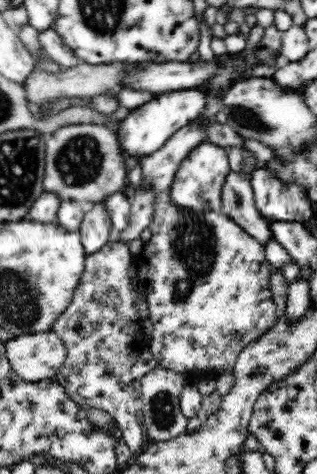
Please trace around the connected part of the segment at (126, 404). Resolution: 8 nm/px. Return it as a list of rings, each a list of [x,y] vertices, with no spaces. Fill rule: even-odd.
[[[121,241],[108,242],[99,252],[87,255],[84,272],[69,306],[57,317],[51,326],[51,331],[63,341],[67,351],[65,362],[61,370],[53,374],[53,379],[65,389],[69,399],[84,411],[89,408],[99,408],[108,412],[121,430],[122,439],[129,445],[131,452],[135,452],[135,456],[138,456],[145,449],[148,439],[140,419],[141,405],[138,401],[136,382],[130,372],[137,356],[149,347],[149,337],[143,331],[144,320],[139,317],[133,305],[138,294],[131,289],[129,281],[132,257],[129,246]]]

